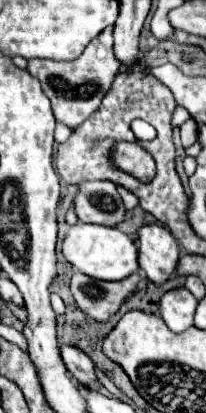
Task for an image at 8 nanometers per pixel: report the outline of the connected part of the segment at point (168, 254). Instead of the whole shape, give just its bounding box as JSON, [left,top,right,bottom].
[138,224,180,284]

